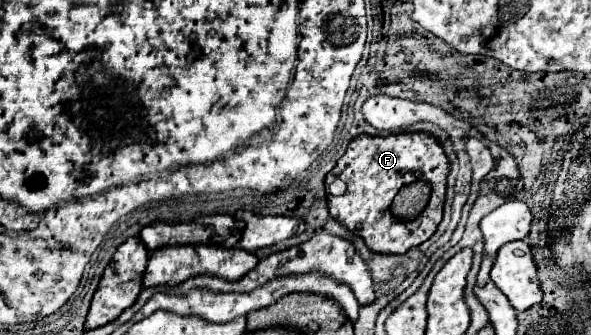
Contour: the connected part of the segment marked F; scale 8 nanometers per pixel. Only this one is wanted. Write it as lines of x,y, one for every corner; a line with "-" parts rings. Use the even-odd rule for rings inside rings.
402,133
390,137
360,135
348,145
344,157
326,175
326,185
330,185
334,179
346,181
344,195
340,197
328,195
328,211
350,233
360,235
366,247
372,249
372,253
406,253
408,249
424,243
436,231
442,219
446,175
448,175
448,159
440,143
432,135
424,135
424,133
414,133
414,135
-
424,181
432,185
432,195
430,195
430,185
-
390,203
392,203
392,213
388,211

